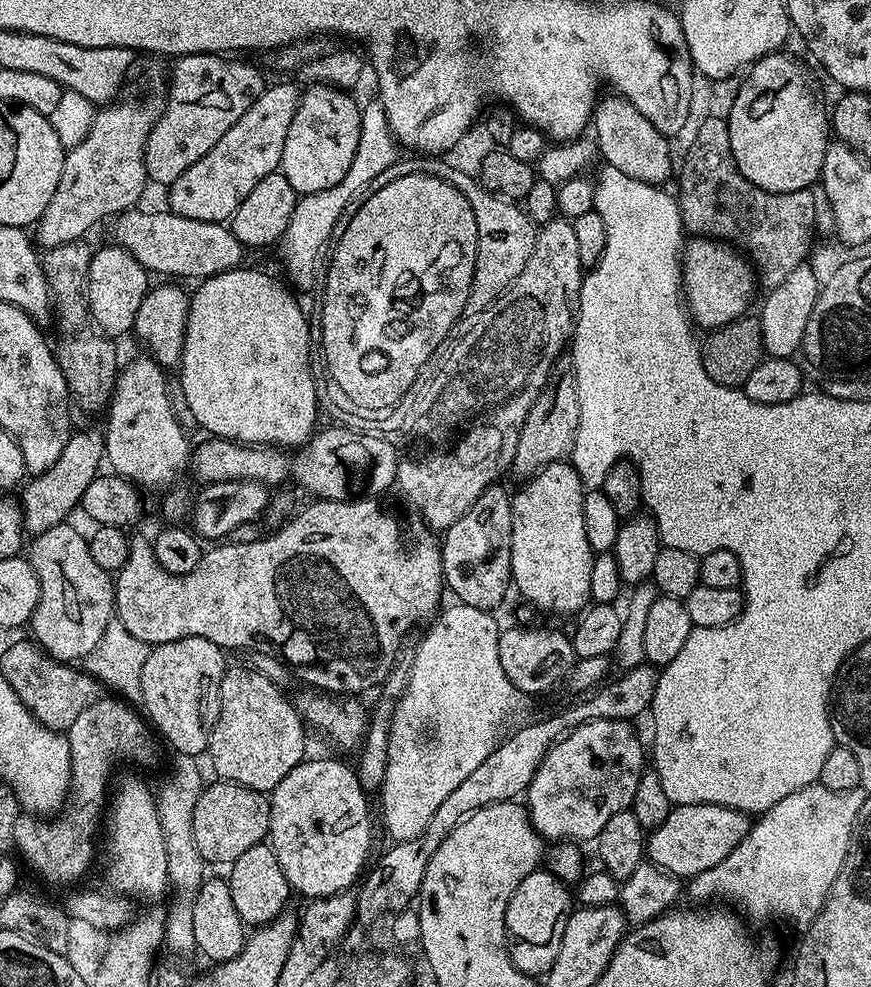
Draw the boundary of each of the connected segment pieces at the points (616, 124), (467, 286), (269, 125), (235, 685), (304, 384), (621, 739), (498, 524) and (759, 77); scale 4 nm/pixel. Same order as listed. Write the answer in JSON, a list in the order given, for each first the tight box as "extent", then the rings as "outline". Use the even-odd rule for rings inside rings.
[{"extent":[594,95,672,185],"outline":[[[601,95],[594,109],[594,143],[603,163],[614,166],[614,170],[622,170],[622,174],[627,174],[629,178],[638,178],[638,182],[667,185],[668,175],[672,172],[669,137],[659,132],[654,122],[650,122],[650,118],[646,118],[646,114],[642,114],[625,96],[611,95]]]},{"extent":[322,172,479,414],"outline":[[[411,172],[359,201],[346,234],[331,249],[322,298],[328,364],[332,364],[336,380],[344,384],[344,392],[361,404],[365,413],[379,414],[382,406],[392,404],[404,388],[417,387],[420,364],[433,359],[432,348],[442,348],[440,336],[444,332],[454,332],[453,318],[465,315],[469,307],[479,241],[478,222],[470,202],[450,182],[437,176]]]},{"extent":[167,83,301,224],"outline":[[[269,83],[246,114],[218,138],[218,143],[170,185],[167,207],[182,218],[200,222],[224,224],[231,221],[238,206],[246,202],[246,194],[250,194],[266,174],[279,169],[282,146],[286,146],[286,130],[290,130],[290,122],[294,122],[300,94],[301,89],[292,84]]]},{"extent":[207,666,306,794],"outline":[[[251,666],[243,667],[229,667],[222,678],[220,713],[208,743],[207,755],[212,756],[212,768],[220,775],[217,777],[221,781],[241,784],[255,792],[270,794],[278,786],[278,782],[282,782],[282,778],[286,778],[286,774],[290,774],[290,770],[294,770],[294,766],[298,766],[305,759],[306,725],[295,703],[284,697],[285,689],[281,685],[275,684]]]},{"extent":[178,266,318,450],"outline":[[[239,266],[216,273],[208,279],[201,279],[195,286],[196,293],[191,293],[188,301],[188,321],[186,322],[186,334],[184,335],[184,345],[178,365],[180,372],[180,392],[184,395],[182,404],[189,408],[195,423],[205,428],[207,435],[212,438],[222,440],[234,440],[242,444],[253,446],[275,446],[285,450],[295,450],[301,444],[312,439],[317,431],[316,412],[318,413],[318,401],[316,399],[316,379],[312,376],[312,343],[308,333],[308,316],[300,309],[300,304],[291,296],[283,283],[279,284],[272,276],[267,276],[264,272],[259,272],[256,268],[246,268]]]},{"extent":[526,720,646,842],"outline":[[[591,720],[582,726],[578,726],[572,732],[566,733],[563,738],[558,740],[556,744],[546,754],[546,758],[542,758],[542,764],[538,766],[538,770],[534,774],[528,791],[526,793],[526,807],[528,817],[532,819],[532,825],[536,827],[536,831],[544,837],[548,842],[576,842],[579,836],[595,837],[597,831],[606,826],[606,822],[611,818],[612,813],[625,811],[626,805],[629,803],[634,790],[638,790],[638,778],[646,770],[646,748],[640,745],[640,740],[636,737],[636,732],[632,729],[633,725],[626,720]]]},{"extent":[440,486,512,610],"outline":[[[501,486],[487,488],[442,536],[440,553],[444,582],[462,604],[496,610],[512,584],[512,502]]]},{"extent":[727,51,830,192],"outline":[[[783,51],[771,52],[747,69],[748,77],[740,80],[738,98],[734,98],[727,119],[730,147],[738,170],[754,186],[772,192],[811,189],[819,181],[830,143],[830,108],[827,103],[824,105],[824,96],[815,78],[798,61],[784,55]]]}]

